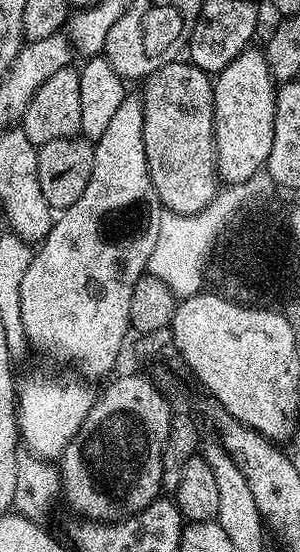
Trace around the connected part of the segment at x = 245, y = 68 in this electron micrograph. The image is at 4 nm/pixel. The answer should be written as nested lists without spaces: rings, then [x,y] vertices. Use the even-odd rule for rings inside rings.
[[[248,47],[228,67],[213,78],[214,83],[214,159],[223,182],[244,183],[265,166],[272,151],[274,94],[276,82],[270,76],[265,52]]]

